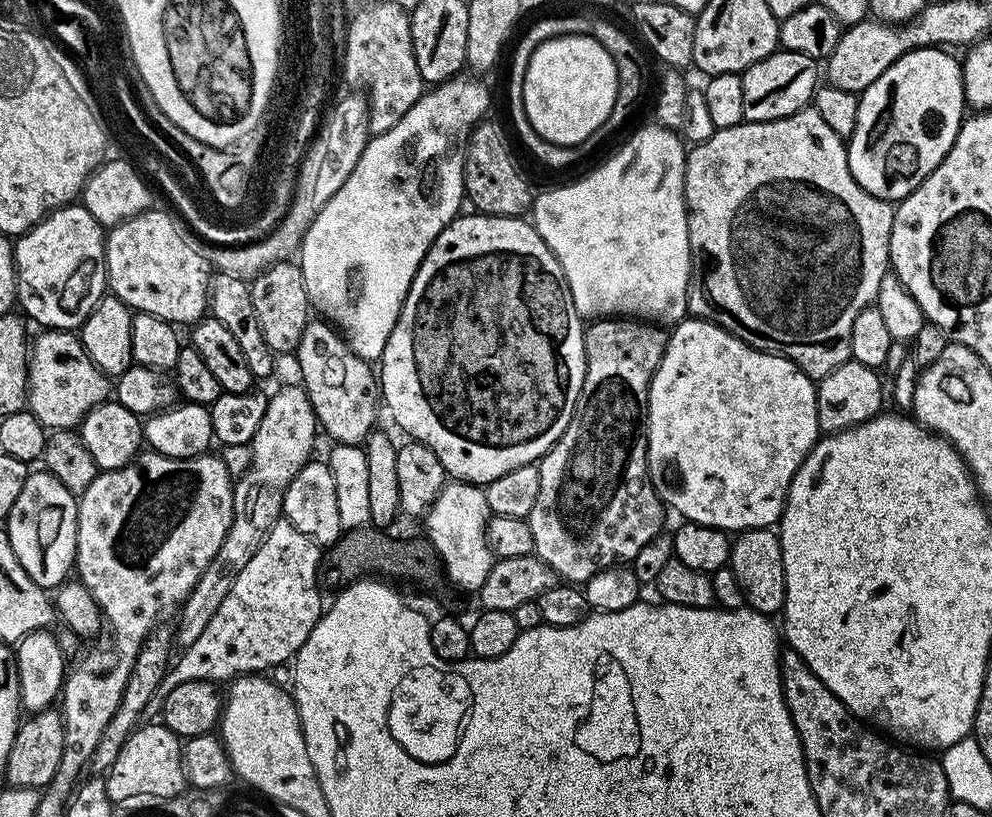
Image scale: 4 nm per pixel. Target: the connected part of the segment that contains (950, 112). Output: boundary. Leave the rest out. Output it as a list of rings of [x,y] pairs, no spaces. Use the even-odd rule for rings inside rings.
[[[940,46],[935,48],[914,48],[911,52],[902,54],[902,58],[898,58],[898,62],[891,64],[866,91],[859,93],[860,105],[858,106],[858,122],[856,123],[854,134],[847,137],[846,147],[848,150],[850,174],[854,178],[854,182],[858,182],[858,186],[862,186],[862,190],[866,190],[866,194],[874,194],[874,198],[882,198],[889,202],[899,202],[906,199],[906,197],[940,165],[942,158],[946,158],[950,146],[954,146],[954,138],[958,134],[960,125],[963,124],[966,119],[966,111],[964,112],[964,108],[966,109],[966,101],[964,98],[964,69],[961,61],[959,59],[955,60],[948,52],[951,51],[945,50]]]

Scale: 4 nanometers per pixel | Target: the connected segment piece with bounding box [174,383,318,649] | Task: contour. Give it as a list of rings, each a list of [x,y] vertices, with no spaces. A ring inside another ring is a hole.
[[[299,383],[285,384],[268,396],[266,415],[262,417],[262,426],[254,434],[252,443],[252,462],[235,481],[232,497],[234,510],[232,522],[218,554],[210,562],[194,586],[194,590],[184,599],[179,609],[180,621],[174,624],[174,640],[181,649],[188,648],[201,637],[202,630],[210,623],[210,618],[218,611],[218,606],[230,593],[234,580],[245,569],[250,558],[262,546],[269,530],[281,519],[284,510],[284,491],[292,479],[302,470],[302,466],[313,459],[312,447],[316,444],[318,425],[310,398]]]

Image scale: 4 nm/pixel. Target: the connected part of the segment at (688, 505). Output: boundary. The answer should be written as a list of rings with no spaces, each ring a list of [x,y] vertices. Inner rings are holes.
[[[685,318],[671,329],[668,337],[668,345],[662,354],[658,370],[654,373],[652,381],[650,382],[650,390],[648,391],[648,415],[646,419],[648,422],[648,476],[652,480],[654,490],[660,495],[660,499],[664,501],[665,505],[667,505],[671,511],[673,508],[674,511],[681,512],[681,514],[684,515],[683,519],[685,521],[693,524],[701,524],[702,526],[721,528],[721,530],[729,534],[747,532],[750,528],[772,528],[773,526],[779,525],[780,515],[784,513],[784,503],[788,497],[788,487],[790,486],[790,482],[794,478],[794,474],[798,470],[798,466],[802,466],[802,462],[806,457],[808,457],[808,452],[815,446],[817,440],[819,440],[822,435],[820,427],[818,426],[816,384],[807,376],[807,374],[805,374],[805,372],[803,372],[803,370],[799,368],[797,364],[790,362],[781,356],[770,354],[769,352],[759,352],[756,348],[751,348],[751,346],[746,342],[742,342],[737,336],[731,336],[725,328],[720,328],[710,320],[701,320],[699,318]]]

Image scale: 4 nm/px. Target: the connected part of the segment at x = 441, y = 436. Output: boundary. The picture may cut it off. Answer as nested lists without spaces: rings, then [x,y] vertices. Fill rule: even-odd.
[[[457,215],[455,220],[451,220],[440,231],[414,274],[414,282],[406,294],[398,322],[386,342],[386,350],[378,361],[378,388],[382,393],[383,403],[384,400],[388,403],[397,426],[402,431],[409,432],[413,441],[434,450],[434,454],[438,454],[438,462],[442,462],[449,477],[480,486],[494,478],[502,478],[502,474],[523,464],[536,464],[540,457],[552,449],[554,442],[558,442],[558,438],[566,430],[574,414],[578,394],[582,390],[582,378],[586,374],[586,324],[574,310],[572,295],[558,258],[527,219],[519,216],[464,215]]]

